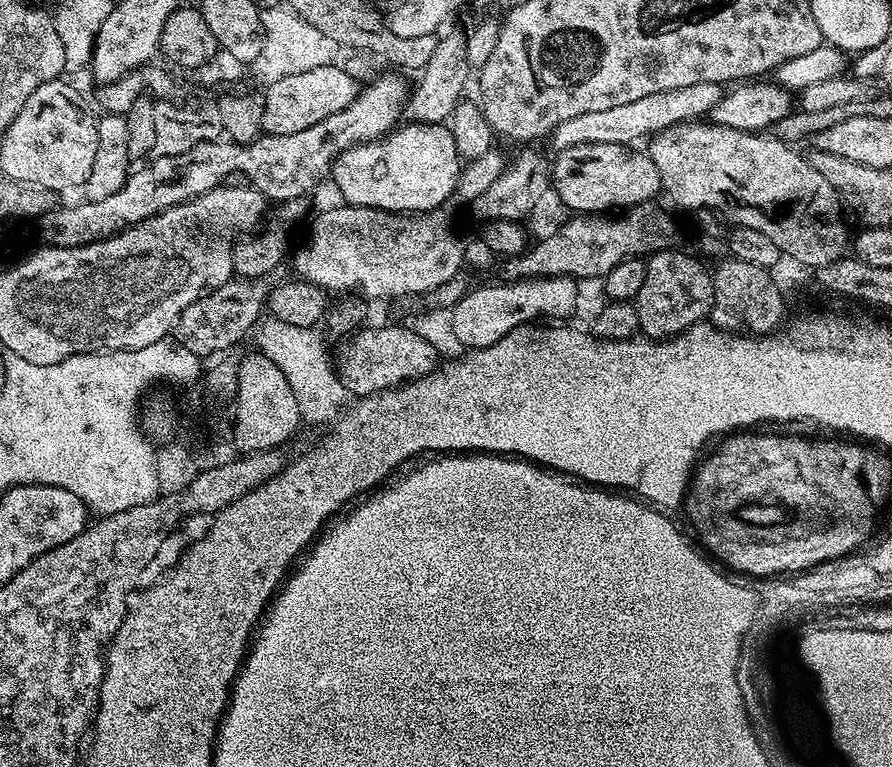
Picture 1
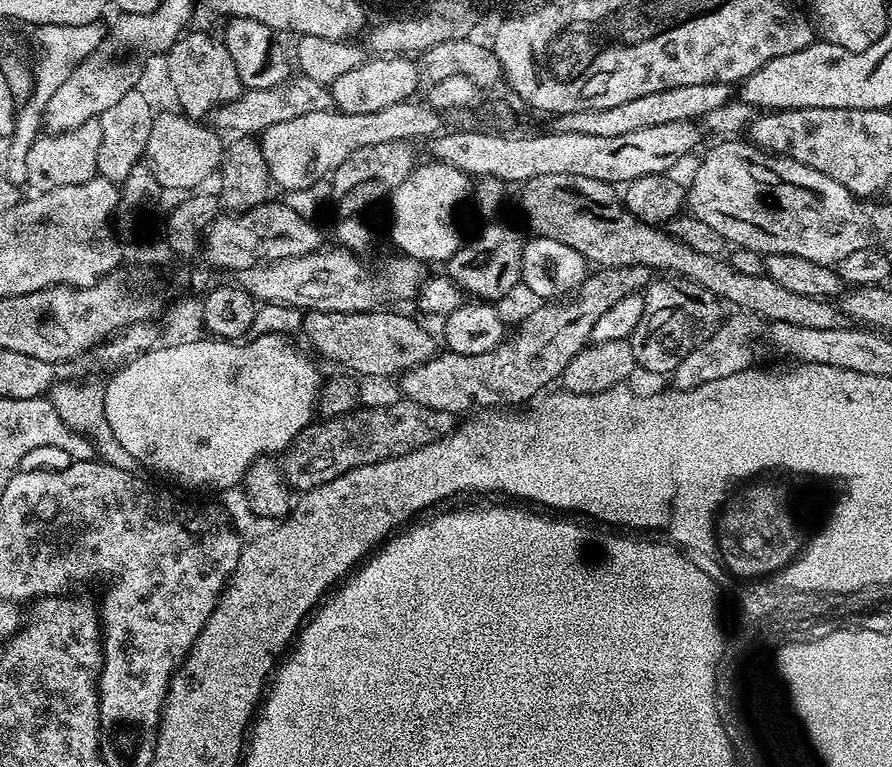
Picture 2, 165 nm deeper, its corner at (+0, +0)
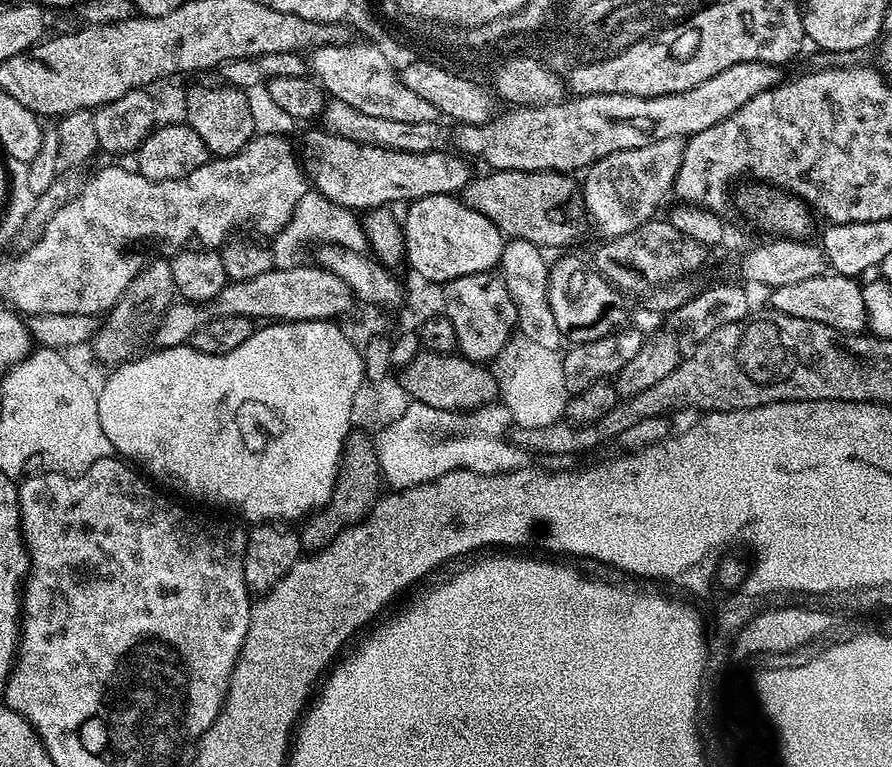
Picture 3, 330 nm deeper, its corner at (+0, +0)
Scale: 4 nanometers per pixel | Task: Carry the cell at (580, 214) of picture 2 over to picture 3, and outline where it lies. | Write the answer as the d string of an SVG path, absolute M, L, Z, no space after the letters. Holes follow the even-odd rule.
M518 170L485 171L485 176L473 175L462 193L462 199L470 210L478 210L494 226L498 226L505 237L525 239L543 250L564 248L572 244L586 228L586 213L582 203L582 184L575 175L567 172L519 172Z

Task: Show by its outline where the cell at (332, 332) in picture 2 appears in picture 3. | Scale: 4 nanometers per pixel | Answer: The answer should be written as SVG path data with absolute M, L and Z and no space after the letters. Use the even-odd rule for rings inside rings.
M422 350L407 366L399 369L398 381L415 403L434 406L453 414L472 412L500 395L493 369L459 354Z

